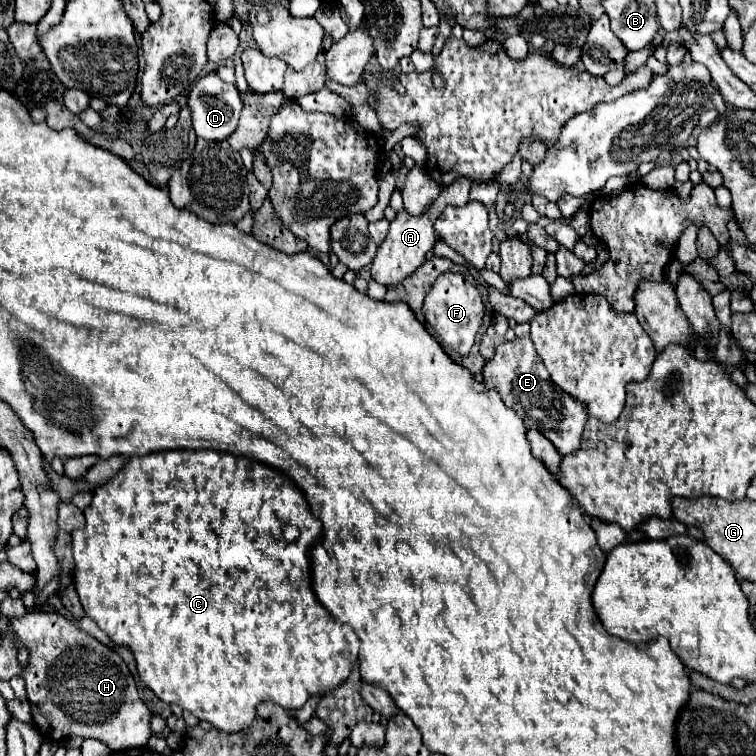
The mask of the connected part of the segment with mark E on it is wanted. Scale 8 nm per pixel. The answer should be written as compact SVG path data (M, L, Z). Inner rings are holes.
M516 337L514 341L500 343L496 347L494 359L486 361L482 375L484 385L498 391L502 401L516 411L524 425L528 429L540 429L540 433L550 439L562 455L570 455L580 447L588 413L580 401L572 399L550 381L550 375L540 361L530 337Z

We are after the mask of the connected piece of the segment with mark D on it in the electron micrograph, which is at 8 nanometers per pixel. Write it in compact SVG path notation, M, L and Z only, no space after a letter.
M210 71L208 75L200 77L194 83L192 91L188 93L188 107L192 113L192 125L198 137L208 141L224 141L236 131L240 111L242 111L242 97L236 85L222 81L216 71Z

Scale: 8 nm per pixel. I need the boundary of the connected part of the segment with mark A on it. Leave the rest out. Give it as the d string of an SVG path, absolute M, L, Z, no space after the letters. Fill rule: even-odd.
M466 179L454 181L452 185L446 187L446 191L440 193L440 197L434 201L429 209L422 215L416 216L408 213L406 209L396 213L396 219L390 223L390 231L386 235L386 239L382 241L382 245L376 251L376 257L372 261L372 277L382 283L382 285L396 285L400 283L404 277L412 275L424 261L424 255L432 249L432 245L436 243L436 231L432 227L438 215L444 211L446 205L466 205L470 199L470 187L472 183Z

